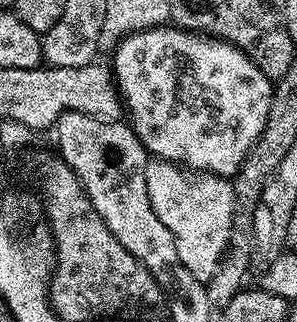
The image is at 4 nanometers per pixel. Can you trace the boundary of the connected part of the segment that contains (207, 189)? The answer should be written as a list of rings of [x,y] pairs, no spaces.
[[[150,159],[146,162],[146,178],[148,179],[148,199],[152,199],[152,211],[172,231],[172,239],[176,239],[176,251],[180,255],[180,263],[196,275],[203,283],[216,275],[218,265],[222,262],[222,255],[226,251],[232,236],[234,222],[234,186],[227,178],[214,173],[191,171],[183,166],[175,165],[172,161]]]

